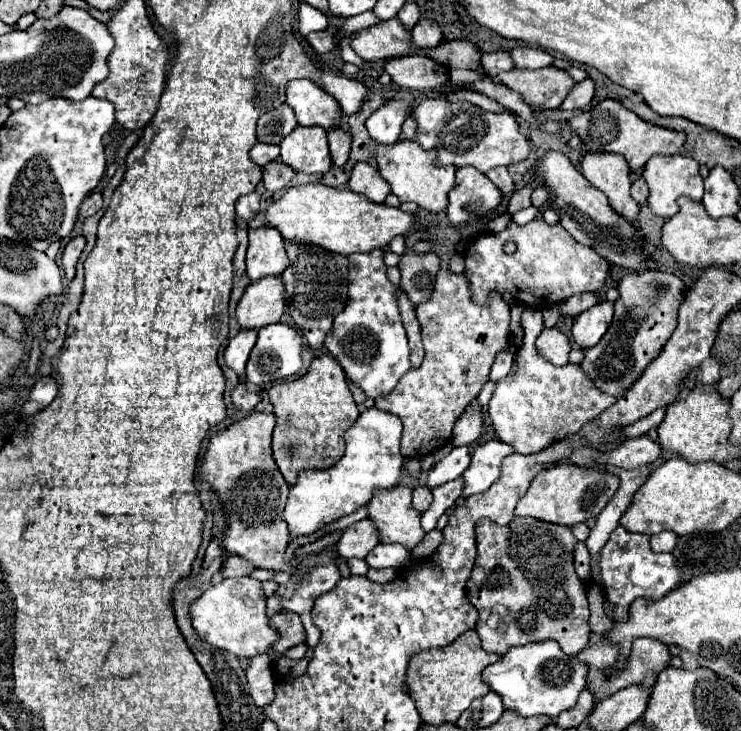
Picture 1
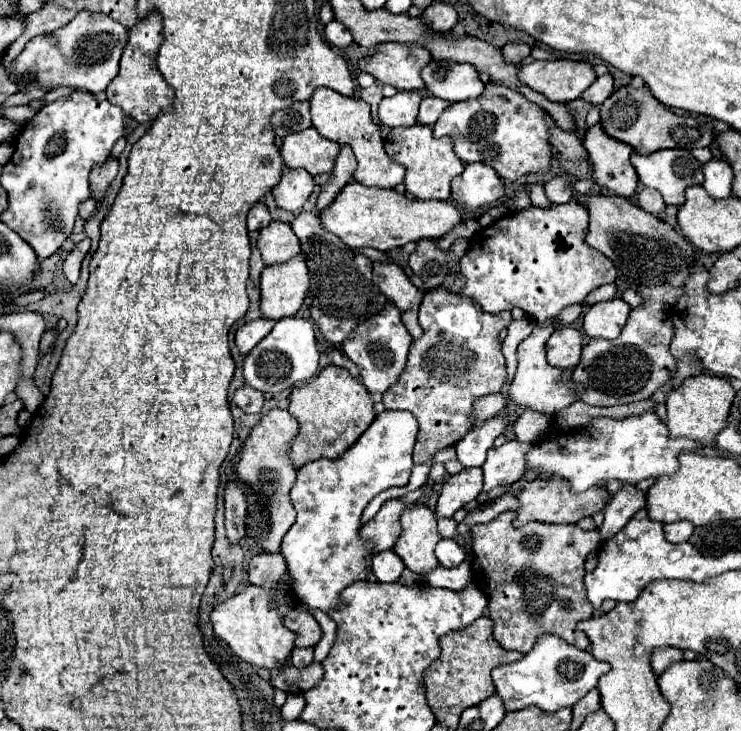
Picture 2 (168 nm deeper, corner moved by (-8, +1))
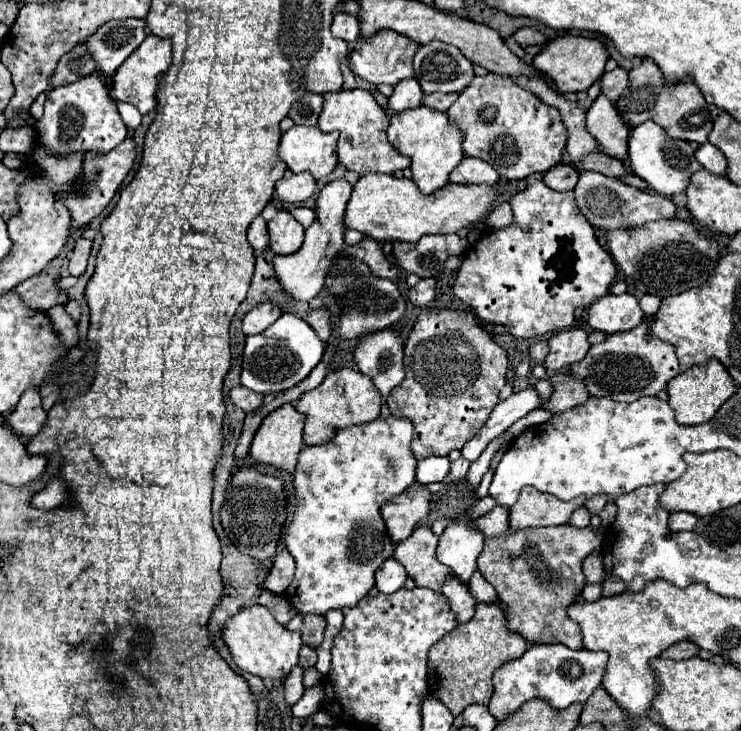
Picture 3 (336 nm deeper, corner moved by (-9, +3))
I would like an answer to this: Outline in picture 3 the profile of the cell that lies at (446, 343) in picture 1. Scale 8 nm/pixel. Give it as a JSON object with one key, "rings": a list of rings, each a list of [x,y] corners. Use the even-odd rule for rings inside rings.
{"rings":[[[451,308],[421,310],[405,344],[405,380],[393,388],[385,400],[393,416],[405,416],[413,422],[417,434],[413,434],[411,450],[417,460],[429,456],[447,456],[453,448],[461,450],[463,444],[477,434],[477,430],[489,418],[493,406],[499,402],[497,394],[507,382],[507,364],[507,352],[477,324],[473,312]]]}

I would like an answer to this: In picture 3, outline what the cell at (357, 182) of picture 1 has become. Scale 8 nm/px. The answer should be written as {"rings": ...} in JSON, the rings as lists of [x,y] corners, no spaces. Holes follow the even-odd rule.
{"rings":[[[341,90],[341,92],[327,92],[323,94],[323,110],[319,114],[321,130],[339,130],[337,154],[339,162],[361,176],[369,172],[379,174],[395,174],[409,168],[409,158],[399,154],[391,142],[387,140],[387,126],[389,118],[385,110],[375,102],[375,98],[367,90]]]}

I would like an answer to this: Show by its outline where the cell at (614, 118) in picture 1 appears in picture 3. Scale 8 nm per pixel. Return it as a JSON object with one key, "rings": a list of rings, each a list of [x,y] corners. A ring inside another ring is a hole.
{"rings":[[[641,60],[633,66],[633,70],[629,72],[629,86],[615,102],[615,108],[629,128],[653,120],[665,130],[669,138],[697,144],[707,142],[707,136],[719,114],[719,110],[713,104],[705,102],[703,94],[697,90],[697,86],[693,86],[693,82],[679,82],[677,86],[665,86],[663,74],[649,60]]]}

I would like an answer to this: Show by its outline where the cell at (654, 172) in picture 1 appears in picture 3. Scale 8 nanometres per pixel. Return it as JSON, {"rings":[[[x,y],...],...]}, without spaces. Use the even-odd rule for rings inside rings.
{"rings":[[[645,122],[631,130],[629,134],[629,166],[633,172],[649,184],[651,190],[663,196],[675,196],[685,192],[689,186],[691,174],[701,170],[701,164],[695,160],[695,150],[689,146],[689,142],[673,140],[663,134],[661,126],[655,122]]]}

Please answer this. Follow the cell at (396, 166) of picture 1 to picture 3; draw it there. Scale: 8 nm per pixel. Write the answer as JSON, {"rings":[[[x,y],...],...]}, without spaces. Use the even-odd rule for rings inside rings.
{"rings":[[[425,106],[417,110],[405,110],[405,114],[397,114],[391,118],[387,136],[397,152],[411,158],[409,168],[413,172],[413,182],[423,194],[433,194],[449,184],[451,170],[463,160],[461,132],[457,130],[457,126],[449,124],[445,112],[429,110]]]}

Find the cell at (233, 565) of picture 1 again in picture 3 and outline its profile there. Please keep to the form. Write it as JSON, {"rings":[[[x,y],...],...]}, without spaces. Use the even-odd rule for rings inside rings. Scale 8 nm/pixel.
{"rings":[[[281,550],[275,558],[273,558],[273,566],[263,582],[263,586],[271,592],[277,592],[277,594],[285,594],[287,586],[291,584],[293,580],[293,574],[295,574],[295,562],[293,562],[293,556],[287,554],[287,550]]]}

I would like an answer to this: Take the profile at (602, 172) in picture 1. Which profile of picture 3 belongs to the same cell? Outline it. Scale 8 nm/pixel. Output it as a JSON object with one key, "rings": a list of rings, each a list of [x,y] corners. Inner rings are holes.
{"rings":[[[603,94],[587,110],[587,130],[597,140],[599,150],[621,162],[627,160],[629,126],[617,118],[617,110]]]}

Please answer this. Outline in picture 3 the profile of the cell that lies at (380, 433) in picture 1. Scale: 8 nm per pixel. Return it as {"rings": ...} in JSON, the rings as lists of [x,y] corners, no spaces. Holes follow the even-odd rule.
{"rings":[[[379,416],[377,420],[363,426],[353,426],[349,430],[337,432],[337,436],[327,444],[305,446],[301,450],[293,478],[297,510],[285,536],[285,548],[297,564],[295,578],[285,596],[299,612],[325,614],[331,608],[341,610],[345,606],[357,606],[357,602],[375,586],[375,570],[395,550],[395,544],[385,530],[379,508],[383,506],[383,502],[401,494],[415,482],[413,474],[417,460],[411,450],[411,440],[413,422],[409,418]]]}

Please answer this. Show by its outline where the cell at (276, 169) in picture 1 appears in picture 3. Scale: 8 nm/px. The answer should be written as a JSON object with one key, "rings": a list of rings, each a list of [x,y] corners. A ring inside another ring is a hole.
{"rings":[[[287,172],[279,182],[277,182],[277,196],[287,202],[287,204],[301,204],[309,196],[313,196],[317,190],[315,178],[309,172],[293,174]]]}

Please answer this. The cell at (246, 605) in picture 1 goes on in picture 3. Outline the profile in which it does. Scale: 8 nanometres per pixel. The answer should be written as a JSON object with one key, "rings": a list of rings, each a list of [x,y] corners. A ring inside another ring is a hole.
{"rings":[[[251,604],[247,608],[241,608],[235,616],[227,618],[223,624],[223,640],[235,660],[235,664],[249,674],[261,676],[261,678],[271,678],[271,680],[283,680],[291,668],[297,664],[299,648],[303,646],[301,634],[287,630],[281,626],[271,612],[265,606]]]}

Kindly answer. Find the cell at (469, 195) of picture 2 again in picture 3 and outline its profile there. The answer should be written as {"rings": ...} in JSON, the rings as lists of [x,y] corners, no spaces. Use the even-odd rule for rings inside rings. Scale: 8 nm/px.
{"rings":[[[463,158],[461,164],[451,172],[449,182],[453,184],[485,184],[485,186],[495,186],[499,184],[499,174],[487,164],[477,158]]]}

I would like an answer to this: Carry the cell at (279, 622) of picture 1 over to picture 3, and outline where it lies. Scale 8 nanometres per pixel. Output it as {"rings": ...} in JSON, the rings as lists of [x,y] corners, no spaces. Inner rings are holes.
{"rings":[[[297,614],[289,624],[289,630],[299,630],[303,636],[303,644],[317,648],[323,642],[325,632],[325,618],[317,614]]]}

